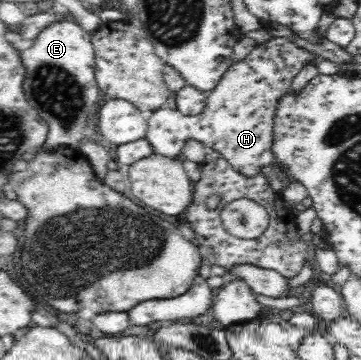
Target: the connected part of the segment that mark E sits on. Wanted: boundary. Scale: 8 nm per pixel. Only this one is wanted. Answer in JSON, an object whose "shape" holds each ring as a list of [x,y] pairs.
{"shape":[[[70,18],[53,20],[48,26],[32,40],[31,47],[19,52],[25,68],[25,97],[49,123],[49,135],[43,146],[77,148],[83,137],[87,137],[83,133],[87,127],[87,117],[95,111],[97,99],[100,98],[100,87],[94,78],[94,45],[90,40],[91,35]]]}

